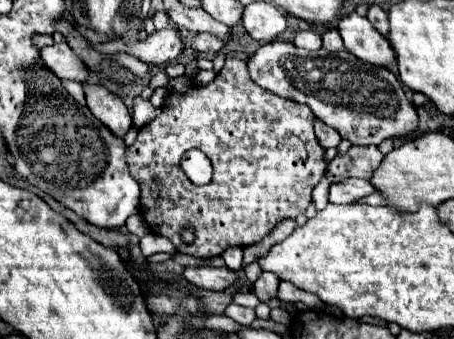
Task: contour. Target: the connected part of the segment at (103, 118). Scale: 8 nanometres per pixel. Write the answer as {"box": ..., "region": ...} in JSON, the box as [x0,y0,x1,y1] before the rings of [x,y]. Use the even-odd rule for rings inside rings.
{"box":[84,86,132,138],"region":[[[84,86],[86,106],[90,112],[106,126],[116,138],[124,138],[124,134],[132,126],[132,118],[128,114],[126,104],[108,92],[104,86]]]}

